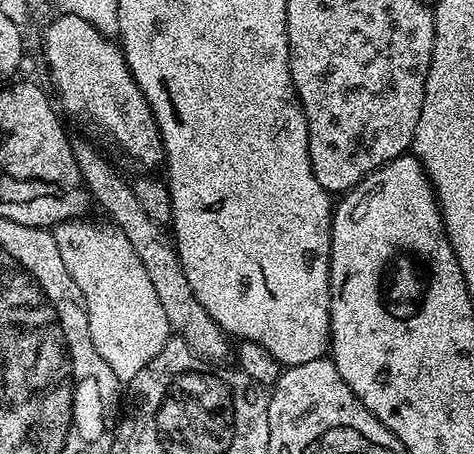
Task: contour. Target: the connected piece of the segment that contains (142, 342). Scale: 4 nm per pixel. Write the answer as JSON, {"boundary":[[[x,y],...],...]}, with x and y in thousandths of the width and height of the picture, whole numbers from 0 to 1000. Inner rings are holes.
{"boundary":[[[186,482],[133,487],[114,498],[120,553],[129,553],[129,570],[137,570],[137,588],[146,588],[146,606],[171,632],[175,672],[184,681],[188,703],[188,738],[196,747],[196,764],[205,764],[205,782],[230,800],[238,826],[253,841],[272,844],[348,764],[352,744],[365,727],[357,703],[348,703],[348,683],[340,678],[340,659],[331,659],[331,641],[323,641],[323,623],[314,623],[314,606],[306,606],[306,588],[297,588],[297,570],[289,570],[289,553],[272,544],[272,526],[253,504],[232,491],[207,496]]]}

